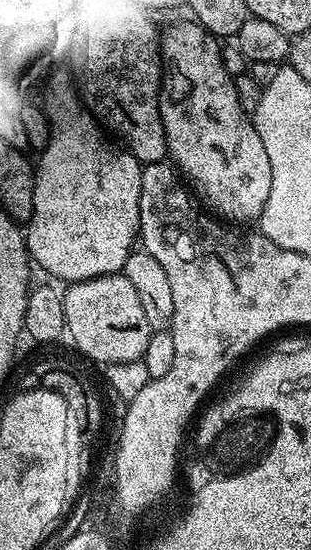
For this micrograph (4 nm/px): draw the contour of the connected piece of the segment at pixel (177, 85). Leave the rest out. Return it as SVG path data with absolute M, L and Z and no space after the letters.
M193 26L184 28L174 43L174 80L171 83L169 80L168 83L168 91L170 87L174 104L166 115L168 147L172 152L172 159L174 155L173 162L177 170L191 184L194 182L198 186L197 194L202 194L219 211L219 216L227 215L238 222L235 224L246 225L242 223L250 223L253 219L255 222L262 218L262 210L272 193L272 165L255 120L246 116L246 111L238 100L238 91L230 80L230 71L222 60L221 49L218 48L219 40L209 34L205 27Z

